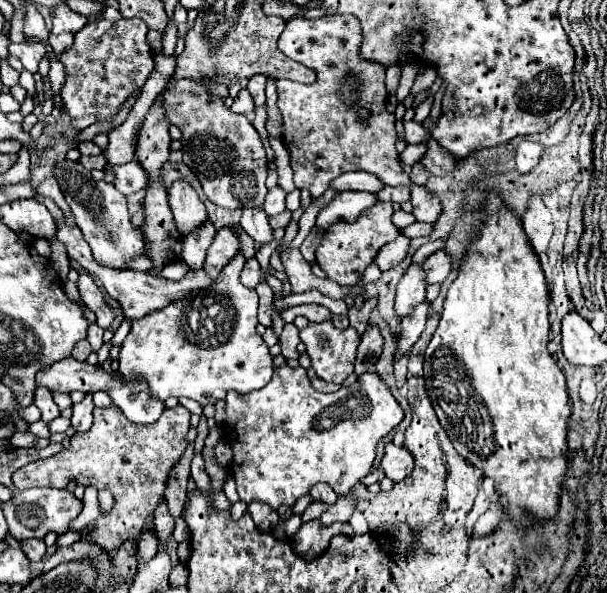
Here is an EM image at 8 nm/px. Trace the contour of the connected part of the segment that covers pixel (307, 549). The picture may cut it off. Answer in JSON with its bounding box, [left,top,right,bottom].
[290,521,353,559]

